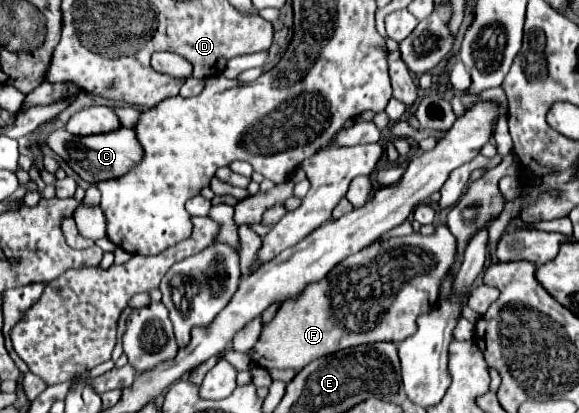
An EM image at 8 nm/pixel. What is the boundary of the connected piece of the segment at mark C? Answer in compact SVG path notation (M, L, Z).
M120 128L118 132L108 132L106 136L70 136L70 132L66 132L66 130L56 130L48 136L46 144L58 156L62 156L82 180L86 180L90 184L94 184L98 180L110 180L110 178L124 176L144 156L144 148L138 142L136 132L130 128Z

